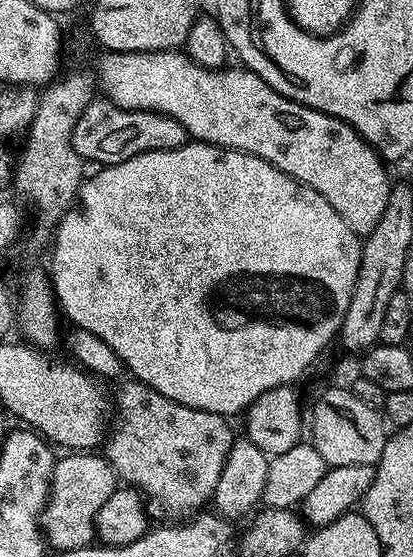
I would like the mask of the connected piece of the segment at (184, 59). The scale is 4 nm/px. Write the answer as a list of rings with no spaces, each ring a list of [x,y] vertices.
[[[182,49],[107,52],[102,56],[97,65],[97,82],[116,106],[168,114],[184,126],[192,139],[252,154],[290,176],[312,195],[320,194],[353,233],[366,236],[377,228],[392,183],[387,182],[387,170],[375,155],[376,147],[340,118],[290,102],[242,65],[235,64],[232,70],[207,69]]]

